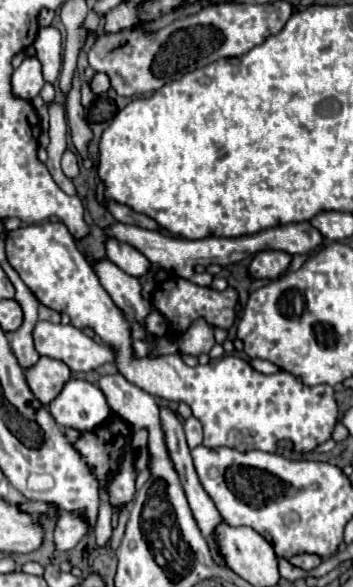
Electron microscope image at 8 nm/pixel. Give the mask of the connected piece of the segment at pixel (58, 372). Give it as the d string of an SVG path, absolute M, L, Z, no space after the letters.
M40 356L40 360L24 370L26 374L26 382L30 386L30 390L34 392L34 396L48 406L64 388L66 380L70 378L70 368L54 358L48 356Z

